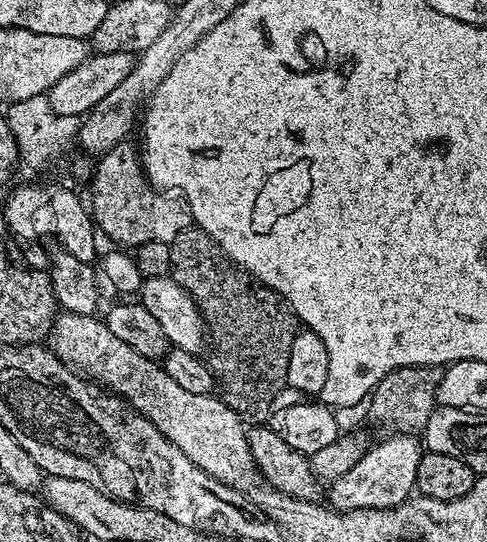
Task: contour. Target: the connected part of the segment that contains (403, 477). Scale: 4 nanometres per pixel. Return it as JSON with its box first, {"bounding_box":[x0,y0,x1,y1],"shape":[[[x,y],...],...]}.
{"bounding_box":[326,433,422,513],"shape":[[[407,433],[388,437],[377,445],[375,442],[362,455],[362,459],[346,471],[346,475],[327,486],[326,501],[331,508],[342,513],[348,513],[351,509],[393,509],[413,496],[422,452],[421,438]]]}

